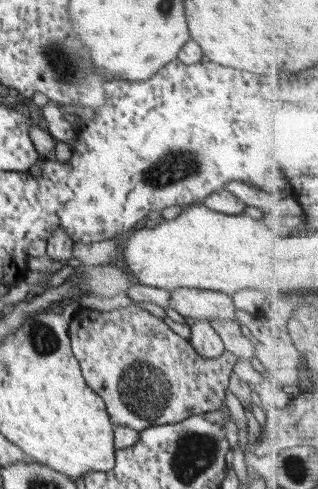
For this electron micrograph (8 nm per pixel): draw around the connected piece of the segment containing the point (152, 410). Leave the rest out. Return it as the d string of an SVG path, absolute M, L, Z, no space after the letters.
M131 304L110 311L80 309L69 324L71 348L80 363L86 384L103 398L112 424L143 431L153 425L179 423L194 415L225 406L225 391L230 389L230 375L238 358L229 351L207 359L198 355L189 339L173 332L161 318Z

